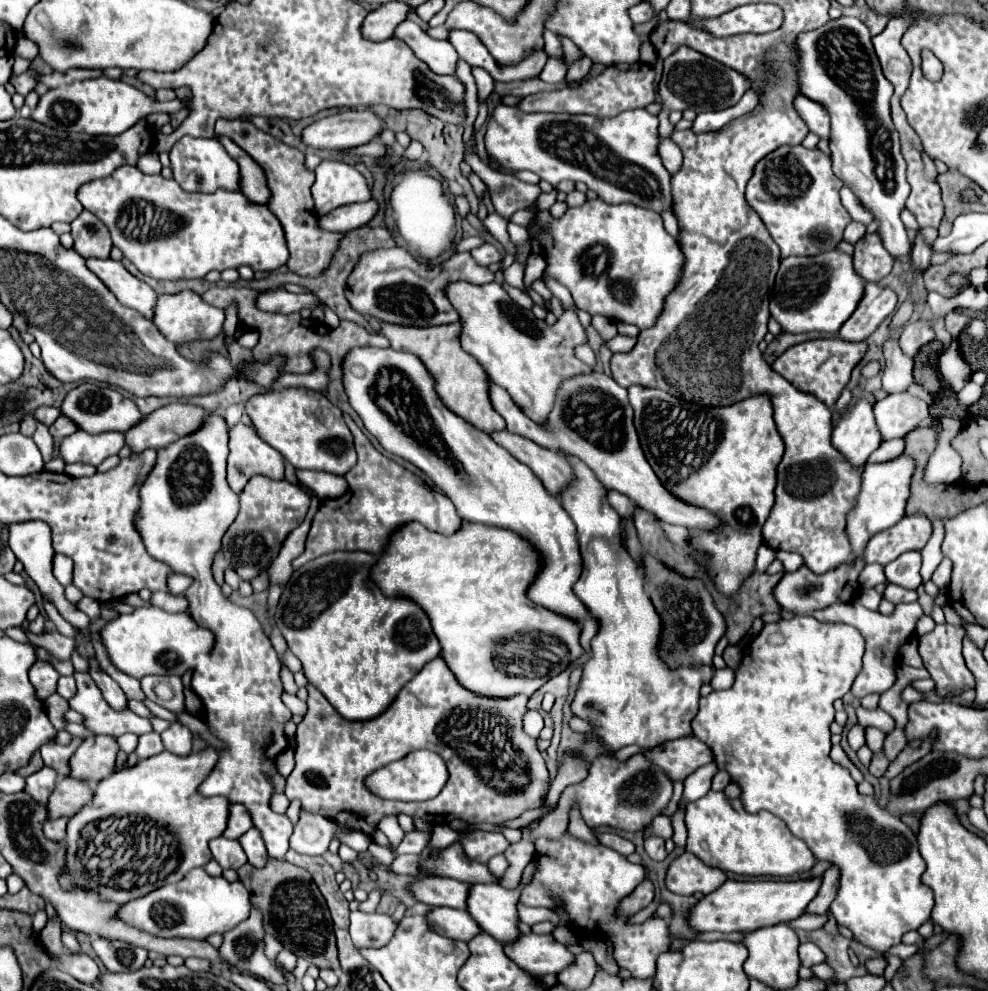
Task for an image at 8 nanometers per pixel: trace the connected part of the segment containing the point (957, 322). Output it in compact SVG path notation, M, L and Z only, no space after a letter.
M956 311L950 312L945 317L946 330L955 338L959 337L968 322L969 319L962 319L962 313L956 313Z

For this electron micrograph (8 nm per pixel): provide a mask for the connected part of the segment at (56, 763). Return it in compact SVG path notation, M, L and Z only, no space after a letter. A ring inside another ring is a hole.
M74 738L68 746L46 744L46 746L40 748L42 760L44 760L46 766L54 768L54 770L60 774L60 778L62 778L62 776L68 774L68 760L70 760L70 756L74 754L74 750L76 750L78 746L80 746L80 740L78 740L78 738Z

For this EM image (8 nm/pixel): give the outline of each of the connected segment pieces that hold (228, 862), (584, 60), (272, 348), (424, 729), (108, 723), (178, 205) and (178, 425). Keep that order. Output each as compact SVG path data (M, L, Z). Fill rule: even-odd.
M218 836L210 842L210 852L212 852L214 860L222 866L222 870L226 870L226 868L238 870L246 862L246 854L244 854L242 846L238 844L238 840L228 840L224 836Z
M580 56L578 60L574 60L568 68L568 74L566 74L566 80L580 80L582 76L586 76L588 68L592 66L592 62L588 60L588 56Z
M210 288L208 292L202 294L202 298L212 304L212 306L220 306L224 308L230 300L238 302L238 318L242 322L244 328L250 330L260 330L260 342L258 346L254 346L254 356L258 360L268 360L272 354L284 354L286 356L286 370L292 374L304 374L304 372L312 372L312 368L316 368L316 364L312 364L312 356L310 352L314 352L316 348L324 348L331 357L331 368L329 369L330 380L341 378L343 358L352 350L352 348L364 348L364 346L380 346L380 348L388 348L388 340L382 334L370 334L366 328L354 324L354 322L340 322L338 328L328 328L324 322L320 320L302 320L299 312L291 314L270 314L264 312L260 308L256 308L256 296L260 292L258 290L246 290L246 288Z
M434 658L424 666L418 676L414 676L396 696L386 712L372 720L352 722L342 718L330 702L314 688L308 686L308 712L296 730L296 768L286 778L286 798L298 800L300 810L316 812L328 820L358 830L368 838L374 836L378 824L386 816L408 814L412 818L430 820L428 824L450 824L454 818L462 818L470 824L500 824L518 818L522 812L540 808L544 794L548 794L548 770L542 754L536 750L534 738L526 736L522 730L522 716L526 712L526 696L514 696L508 700L482 698L466 688L462 688L442 658ZM414 750L432 750L440 754L448 768L448 782L442 792L426 802L396 802L384 800L372 794L364 780L384 768L388 762L400 760Z
M74 674L78 692L68 700L70 708L80 712L84 716L84 724L94 730L96 734L108 734L108 736L122 736L126 732L134 732L136 736L152 732L152 724L146 718L136 716L130 710L114 712L106 700L102 698L100 688L96 688L94 680L88 674Z
M124 166L112 172L112 176L102 180L92 180L84 184L78 190L78 200L86 210L96 214L104 224L108 224L108 230L112 234L112 242L116 248L122 250L122 254L136 264L136 268L142 274L148 274L156 280L178 280L178 278L204 278L210 270L226 270L226 268L238 268L242 264L252 266L252 270L270 272L286 264L288 260L288 248L284 240L284 232L280 228L280 222L276 216L268 210L264 204L252 204L244 198L242 192L228 192L224 188L218 188L212 194L200 194L200 192L184 192L176 180L166 180L160 174L150 176L140 172L136 166ZM140 202L146 202L154 208L160 208L166 212L170 222L170 232L160 236L148 236L148 238L130 238L126 232L118 226L122 214L130 208L136 208Z
M168 404L144 416L134 424L124 436L132 452L142 452L146 448L166 448L170 442L200 428L204 410L190 404Z

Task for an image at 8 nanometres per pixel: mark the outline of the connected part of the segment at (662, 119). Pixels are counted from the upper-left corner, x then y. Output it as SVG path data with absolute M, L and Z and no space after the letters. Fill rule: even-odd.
M680 46L672 56L664 60L664 72L658 82L658 94L660 94L660 104L662 104L662 110L658 114L659 135L664 138L670 138L672 135L674 125L669 121L672 110L682 112L686 108L692 108L696 114L710 112L710 110L724 110L728 106L734 106L748 88L750 88L750 82L736 70L712 58L706 58L704 54L688 46Z

